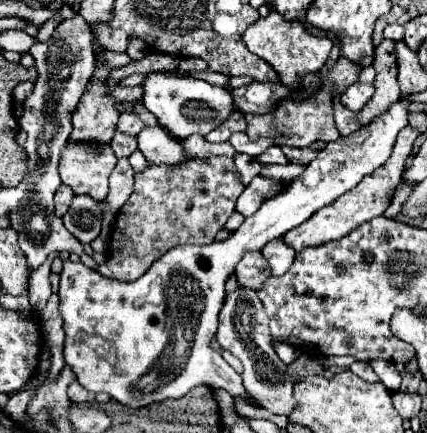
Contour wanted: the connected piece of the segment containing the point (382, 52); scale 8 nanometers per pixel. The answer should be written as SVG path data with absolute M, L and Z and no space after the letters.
M383 40L379 48L375 48L375 60L373 66L377 70L375 78L375 94L365 104L365 108L357 114L359 122L369 124L375 116L389 110L391 104L395 104L401 96L399 84L397 84L397 52L395 52L395 40Z

